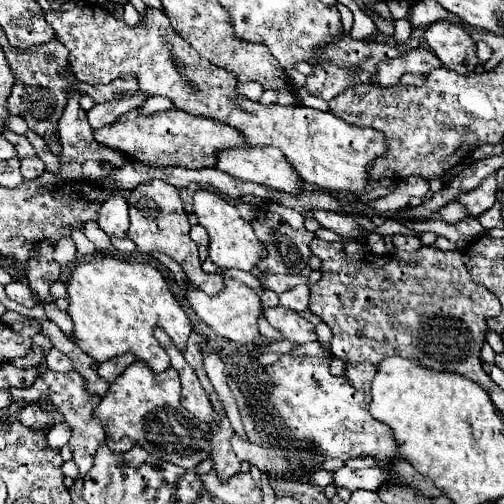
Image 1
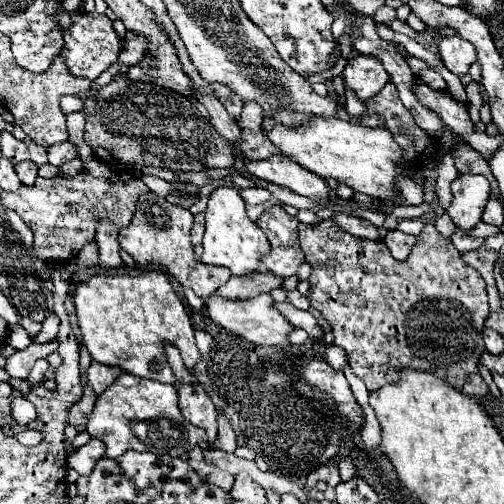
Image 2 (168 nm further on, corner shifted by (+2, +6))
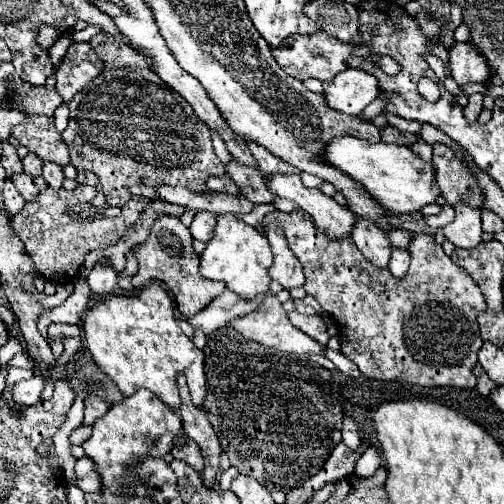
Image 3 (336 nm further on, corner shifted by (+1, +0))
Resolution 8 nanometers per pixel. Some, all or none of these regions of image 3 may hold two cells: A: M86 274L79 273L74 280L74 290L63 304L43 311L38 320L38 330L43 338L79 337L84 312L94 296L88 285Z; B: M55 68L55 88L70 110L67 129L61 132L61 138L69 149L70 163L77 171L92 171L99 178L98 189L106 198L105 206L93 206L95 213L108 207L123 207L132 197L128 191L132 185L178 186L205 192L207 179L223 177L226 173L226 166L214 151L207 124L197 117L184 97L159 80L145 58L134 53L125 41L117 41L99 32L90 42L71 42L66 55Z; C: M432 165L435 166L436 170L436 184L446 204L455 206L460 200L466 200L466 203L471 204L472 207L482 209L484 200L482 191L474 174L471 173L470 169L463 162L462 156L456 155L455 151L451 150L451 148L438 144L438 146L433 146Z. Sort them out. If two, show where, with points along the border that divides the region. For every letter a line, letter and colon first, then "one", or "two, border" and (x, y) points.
A: two, border (80, 325), (54, 323), (47, 330), (48, 337)
B: two, border (90, 42), (94, 52), (103, 61), (103, 68), (99, 75), (93, 78), (67, 103)
C: one

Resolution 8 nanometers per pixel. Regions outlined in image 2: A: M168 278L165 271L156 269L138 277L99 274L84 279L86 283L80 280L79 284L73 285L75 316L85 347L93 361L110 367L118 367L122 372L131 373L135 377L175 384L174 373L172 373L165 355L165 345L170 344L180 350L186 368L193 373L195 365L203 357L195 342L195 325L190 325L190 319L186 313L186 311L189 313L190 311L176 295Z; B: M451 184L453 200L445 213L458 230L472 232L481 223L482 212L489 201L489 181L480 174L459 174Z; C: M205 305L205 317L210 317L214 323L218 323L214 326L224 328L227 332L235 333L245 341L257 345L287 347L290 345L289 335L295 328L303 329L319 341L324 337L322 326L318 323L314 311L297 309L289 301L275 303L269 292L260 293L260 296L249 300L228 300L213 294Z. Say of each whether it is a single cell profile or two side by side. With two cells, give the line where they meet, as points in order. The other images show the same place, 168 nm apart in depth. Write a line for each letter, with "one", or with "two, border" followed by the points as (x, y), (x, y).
A: one
B: one
C: two, border (275, 303), (277, 310), (294, 328)

